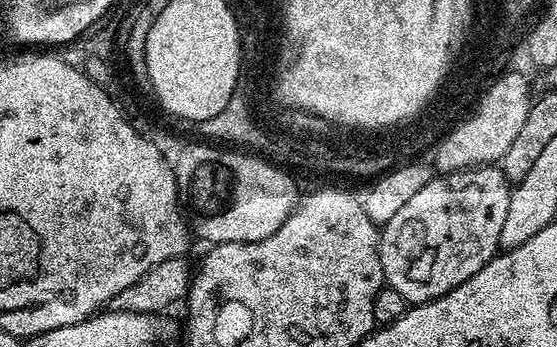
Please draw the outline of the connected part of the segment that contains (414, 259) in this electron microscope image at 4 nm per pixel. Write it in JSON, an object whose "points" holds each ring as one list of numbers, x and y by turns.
{"points":[[495,165,469,167,466,171,436,174,391,220,382,224,379,233,379,260,383,281,396,290,407,305,428,303,440,299,457,285,469,281,490,259,495,258,505,209,509,209,511,187,505,182,502,170]]}

